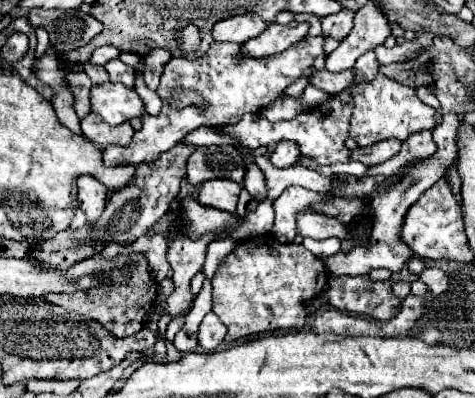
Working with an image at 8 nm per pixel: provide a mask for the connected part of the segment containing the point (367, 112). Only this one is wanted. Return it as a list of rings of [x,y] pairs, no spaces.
[[[377,73],[375,81],[371,81],[371,83],[345,89],[339,97],[345,99],[345,103],[353,101],[353,117],[351,117],[349,137],[355,139],[361,147],[371,145],[381,139],[389,139],[389,137],[405,141],[409,135],[417,133],[417,131],[435,127],[435,121],[433,121],[435,109],[425,105],[417,97],[417,91],[413,87],[391,81],[383,73]]]

